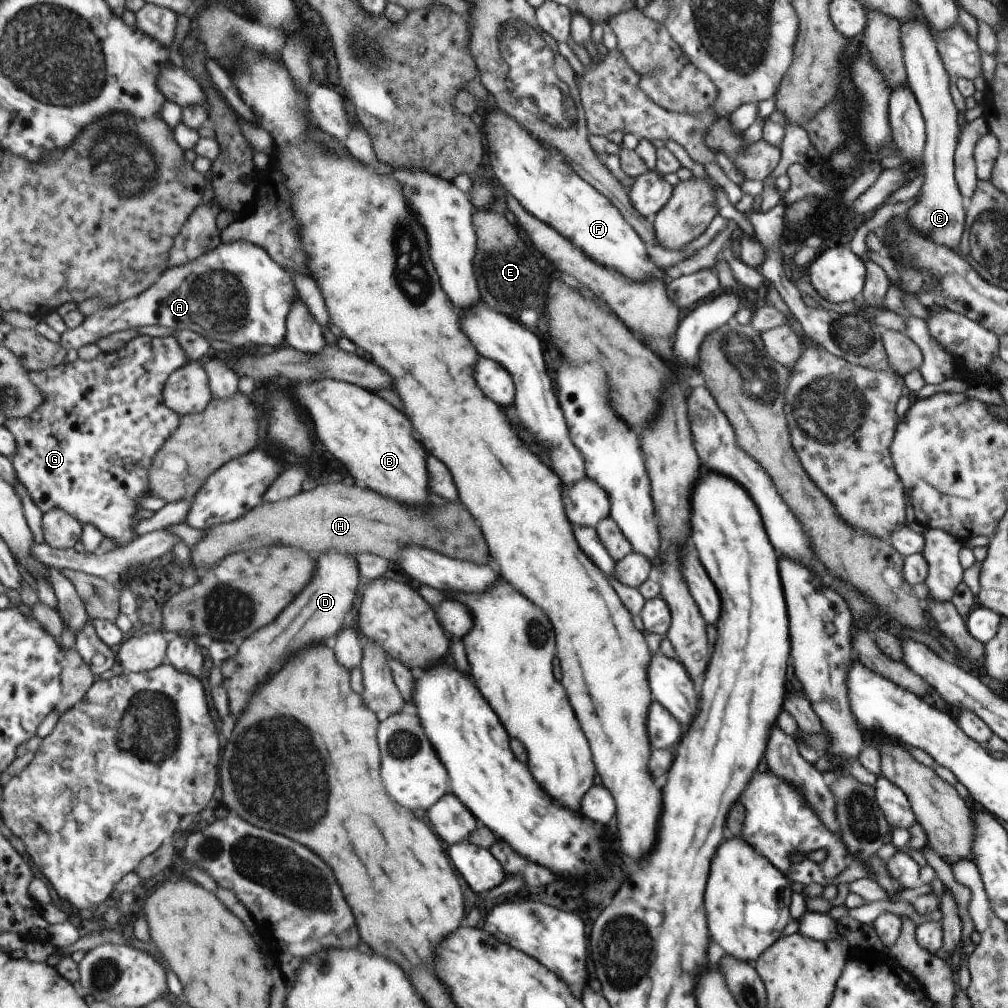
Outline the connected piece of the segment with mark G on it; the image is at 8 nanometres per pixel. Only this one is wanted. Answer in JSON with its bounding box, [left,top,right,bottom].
[4,335,193,548]

